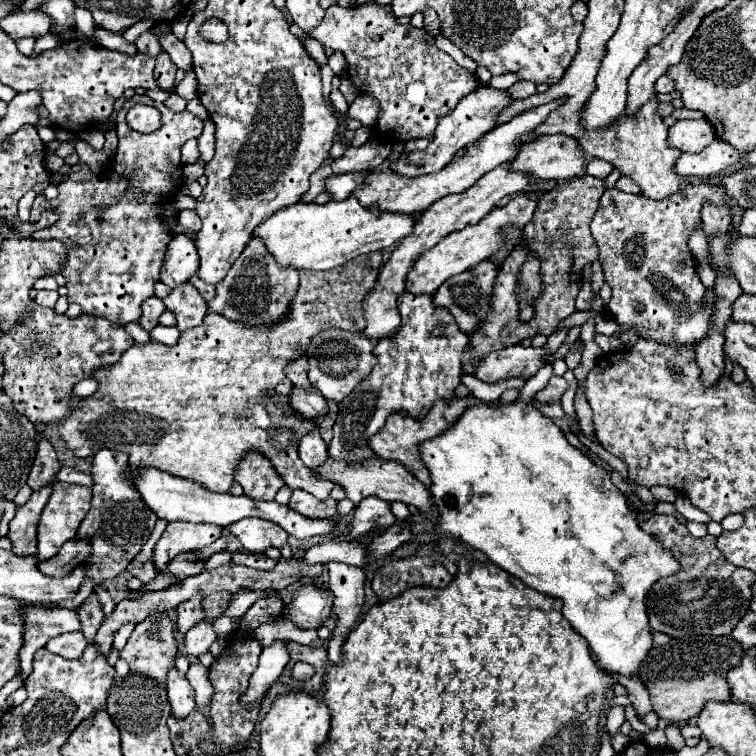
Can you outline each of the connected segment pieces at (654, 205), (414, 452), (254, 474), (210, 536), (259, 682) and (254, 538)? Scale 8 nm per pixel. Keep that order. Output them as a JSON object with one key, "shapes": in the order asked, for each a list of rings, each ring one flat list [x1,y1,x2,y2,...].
{"shapes":[[[708,183,688,185,660,201,622,193,616,187,604,191,590,227,600,249,598,259,602,261,606,283,612,287,612,299,606,309,620,325,620,333,634,329,638,337,664,345,698,345,706,339,712,305,704,305,704,289,688,249,688,237,700,225,704,201,724,205,728,195,720,185]],[[450,397,450,399,438,399,432,409,428,411,426,417,422,419,414,419,406,413,392,413,388,419,386,419,386,425,384,429,380,429,370,441,368,441,368,447,374,451,376,457,380,459,390,459,390,461,398,461,400,465,406,467,406,471,410,471,420,483,424,483,426,487,432,485,432,479,428,475,428,469,422,465,420,461,420,453,418,453,418,443,422,443,424,439,430,439,430,437,436,437,440,435,442,431,446,431,450,425,456,423,456,419,476,403,474,397,466,397,466,399,460,399,460,397]],[[248,451,244,455,234,471,234,481,242,485,246,497,264,501,272,501,278,489,284,487,278,471,272,467,268,457,264,459,260,451]],[[188,521,168,523,164,535,160,537,154,549,154,567,162,571,168,565,168,561,172,561,178,553,194,551,204,545,210,545,220,535,222,535,222,527,218,525,188,523]],[[274,641,270,647,266,647,260,655,258,669,250,677,250,687,246,695,242,695,242,705,248,709,252,709,252,705,258,705,264,699,270,685,280,677,288,661,290,655,284,641]],[[240,519,232,523,228,531,236,535,250,553,264,553,268,547,282,547,288,541,286,531,280,531,280,527,262,519]]]}

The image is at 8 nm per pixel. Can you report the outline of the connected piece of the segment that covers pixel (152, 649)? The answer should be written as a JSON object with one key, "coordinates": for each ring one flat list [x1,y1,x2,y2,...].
{"coordinates":[[166,611,150,615,146,621,138,623,126,643,126,647,120,651,120,659,124,659,130,665,132,673,148,675,160,683,166,681,168,671,174,667,174,657,178,651,178,641,176,641,176,629]]}

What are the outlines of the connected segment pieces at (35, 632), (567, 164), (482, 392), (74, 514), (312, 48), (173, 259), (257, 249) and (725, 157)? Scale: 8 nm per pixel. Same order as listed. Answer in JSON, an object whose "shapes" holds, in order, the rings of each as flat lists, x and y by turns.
{"shapes":[[[28,607,28,631,24,633,24,647,20,651,20,679,26,681,26,677,32,673,32,659,34,653,48,643,54,635,78,631,80,621,78,613,70,609,38,609]],[[542,135,520,147,512,167,544,181,566,181,584,173,584,153,574,137]],[[466,373,462,375,462,383,470,389,470,393,476,399,480,399,484,403,494,403,494,401,500,399,502,391,506,391,510,387,522,389,522,385,524,385,522,379,508,379,508,383,484,383,484,381,476,379,474,375,466,375]],[[56,481,52,485,52,495,50,495,50,499,42,511,42,519,38,523,38,559,50,559,52,555,56,555,60,551,60,547,66,541,76,537,78,527,90,509,90,501,92,501,92,489,90,487,82,487,82,485,74,485,74,483,62,483,62,481]],[[306,39,304,41,304,47,306,47,306,51,308,51,308,55,318,63,318,65,326,65,328,63,328,57,326,57,326,53,324,53,324,47,322,47,322,43,320,41,316,41,316,39]],[[174,235,168,245,168,261,160,271,160,281,170,289,186,283,198,271,198,251,186,235]],[[250,239,244,247,242,255,236,259,228,275,216,285,216,297,208,301,206,313,218,313,234,323,244,323,248,327,272,327,290,313,290,303,298,293,298,273,296,271,280,271,276,261,268,251,264,251,264,243,260,239]],[[714,139,714,143,710,143,700,153,682,153,674,163,674,173,684,177,708,177,720,173,730,165,736,165,738,161,738,151,728,147,728,143,720,143,720,139]]]}

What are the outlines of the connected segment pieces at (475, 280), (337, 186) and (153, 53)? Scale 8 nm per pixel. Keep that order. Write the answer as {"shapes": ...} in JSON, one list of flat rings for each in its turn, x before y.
{"shapes":[[[490,261,478,263,476,267,448,279,444,283,444,287,440,287,440,291,436,291,434,303,448,309,464,333,472,333,478,327,480,319,484,319,484,315,488,313,488,299,492,297,492,283,496,281,496,275,498,275,498,267,494,263,490,263]],[[366,171,366,173,348,173,348,175,332,175,330,179,326,179,324,189,332,195,332,199,346,199,362,183,362,179,368,173,370,171]],[[150,31,144,33,144,35,140,35,140,37,136,39,136,47,138,47,140,53,150,55,150,57,154,57,154,59,162,53,162,45,160,45,160,41,158,41,156,35,150,33]]]}

